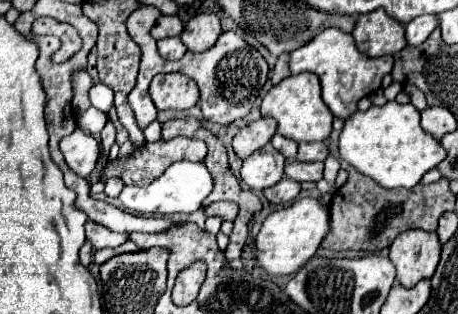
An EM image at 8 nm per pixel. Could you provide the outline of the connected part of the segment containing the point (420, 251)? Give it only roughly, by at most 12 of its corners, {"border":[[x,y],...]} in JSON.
{"border":[[403,231],[389,247],[401,285],[431,279],[441,255],[437,233]]}

